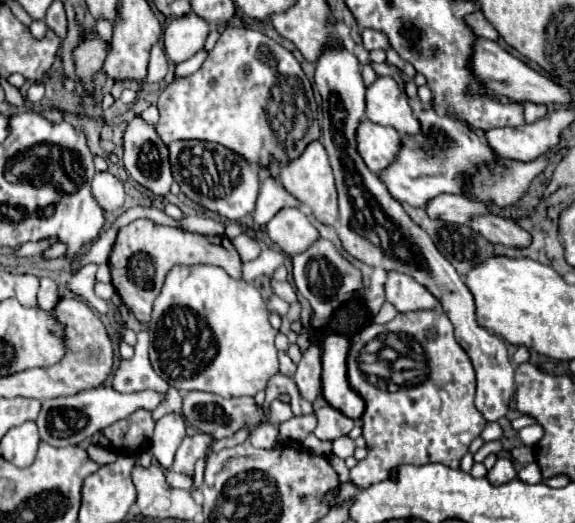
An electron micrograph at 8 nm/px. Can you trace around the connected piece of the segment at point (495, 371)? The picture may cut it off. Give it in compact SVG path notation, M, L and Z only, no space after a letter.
M334 43L324 47L316 61L314 83L322 95L322 145L330 157L330 165L336 177L340 225L338 233L344 249L372 267L384 267L386 271L398 271L410 275L414 281L424 285L442 305L446 317L454 325L456 341L470 355L476 369L476 407L482 411L486 421L498 421L506 415L510 399L514 397L514 365L508 359L504 341L482 329L476 323L474 297L468 291L464 279L456 273L450 261L436 249L432 239L408 217L402 203L392 199L386 185L376 173L372 173L356 151L356 127L364 117L366 87L360 77L360 63L354 53L346 51L344 45Z

